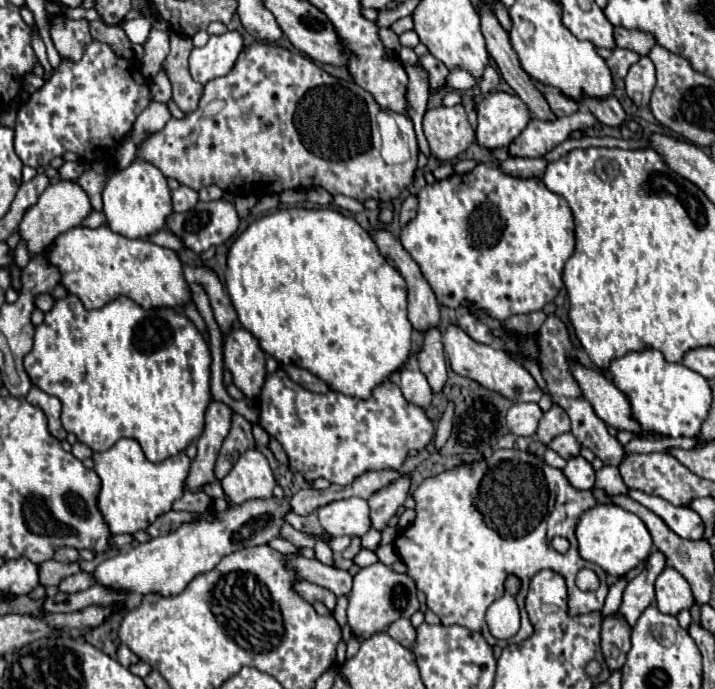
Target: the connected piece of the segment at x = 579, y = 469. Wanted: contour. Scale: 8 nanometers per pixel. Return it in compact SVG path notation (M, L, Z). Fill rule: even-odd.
M580 455L568 459L568 465L564 467L564 475L576 489L594 487L594 467Z

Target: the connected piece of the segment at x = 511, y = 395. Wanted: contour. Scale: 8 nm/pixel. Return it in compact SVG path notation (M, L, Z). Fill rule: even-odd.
M450 325L444 333L444 351L446 351L446 357L452 365L452 369L458 375L470 377L470 379L478 381L482 387L496 391L510 401L540 401L540 397L544 395L542 389L538 389L538 383L534 381L534 377L508 351L492 349L490 345L476 343L456 325Z

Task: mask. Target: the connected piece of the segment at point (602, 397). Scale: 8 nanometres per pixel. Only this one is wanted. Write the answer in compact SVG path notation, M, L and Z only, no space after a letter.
M574 363L572 373L574 373L578 385L582 387L584 397L592 403L594 413L602 421L616 427L618 431L624 429L624 431L642 433L640 425L636 425L636 421L632 421L632 411L630 411L628 399L624 397L624 393L620 393L620 389L616 389L616 385L612 385L612 381L608 377L604 377L598 369L582 367L580 363Z

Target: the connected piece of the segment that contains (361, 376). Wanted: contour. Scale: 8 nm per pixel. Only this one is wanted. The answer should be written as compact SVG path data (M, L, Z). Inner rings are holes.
M288 207L282 211L278 209L276 213L266 215L262 219L256 219L246 231L242 231L234 239L234 243L228 251L224 281L226 281L226 289L232 299L232 305L236 309L240 325L258 339L262 351L272 355L282 365L296 365L296 367L308 369L312 375L326 381L332 391L338 391L338 393L350 395L350 397L358 397L358 399L370 397L372 389L376 385L380 385L386 377L390 377L394 371L398 371L408 361L410 345L412 345L412 323L408 321L408 309L406 309L408 293L404 289L404 279L392 265L388 265L388 261L384 261L384 257L380 257L378 247L376 247L374 239L370 237L370 233L364 231L356 223L356 219L344 217L342 213L338 213L334 209Z

